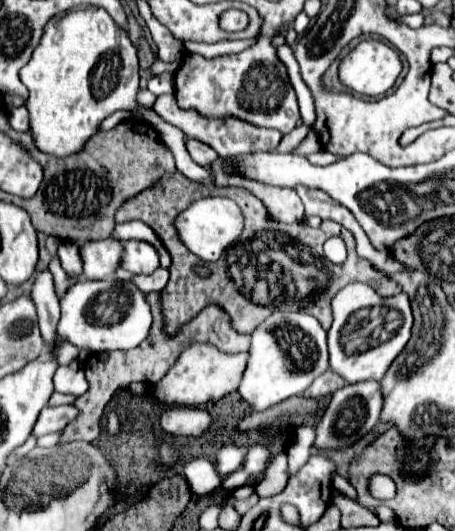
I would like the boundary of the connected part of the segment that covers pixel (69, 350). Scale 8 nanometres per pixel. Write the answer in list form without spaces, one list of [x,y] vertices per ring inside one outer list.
[[[61,345],[57,349],[57,359],[59,359],[59,365],[71,363],[73,359],[77,359],[77,349],[73,349],[73,345]]]

